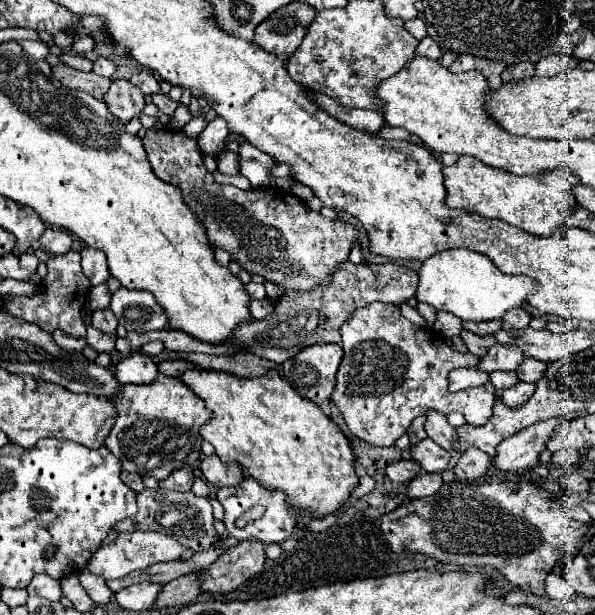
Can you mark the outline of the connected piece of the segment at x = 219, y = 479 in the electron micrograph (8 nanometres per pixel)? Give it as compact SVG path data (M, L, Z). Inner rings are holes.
M217 456L203 458L201 470L203 470L203 478L215 488L223 488L223 486L237 488L243 480L243 472L239 464L221 464Z

